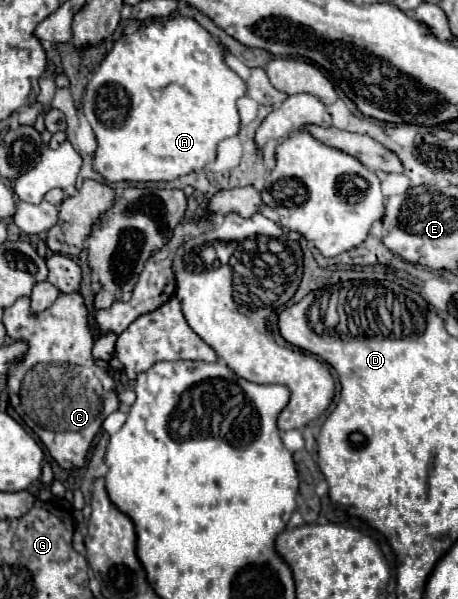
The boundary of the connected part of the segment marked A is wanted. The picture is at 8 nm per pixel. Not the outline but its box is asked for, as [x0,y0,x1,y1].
[82,16,246,182]

